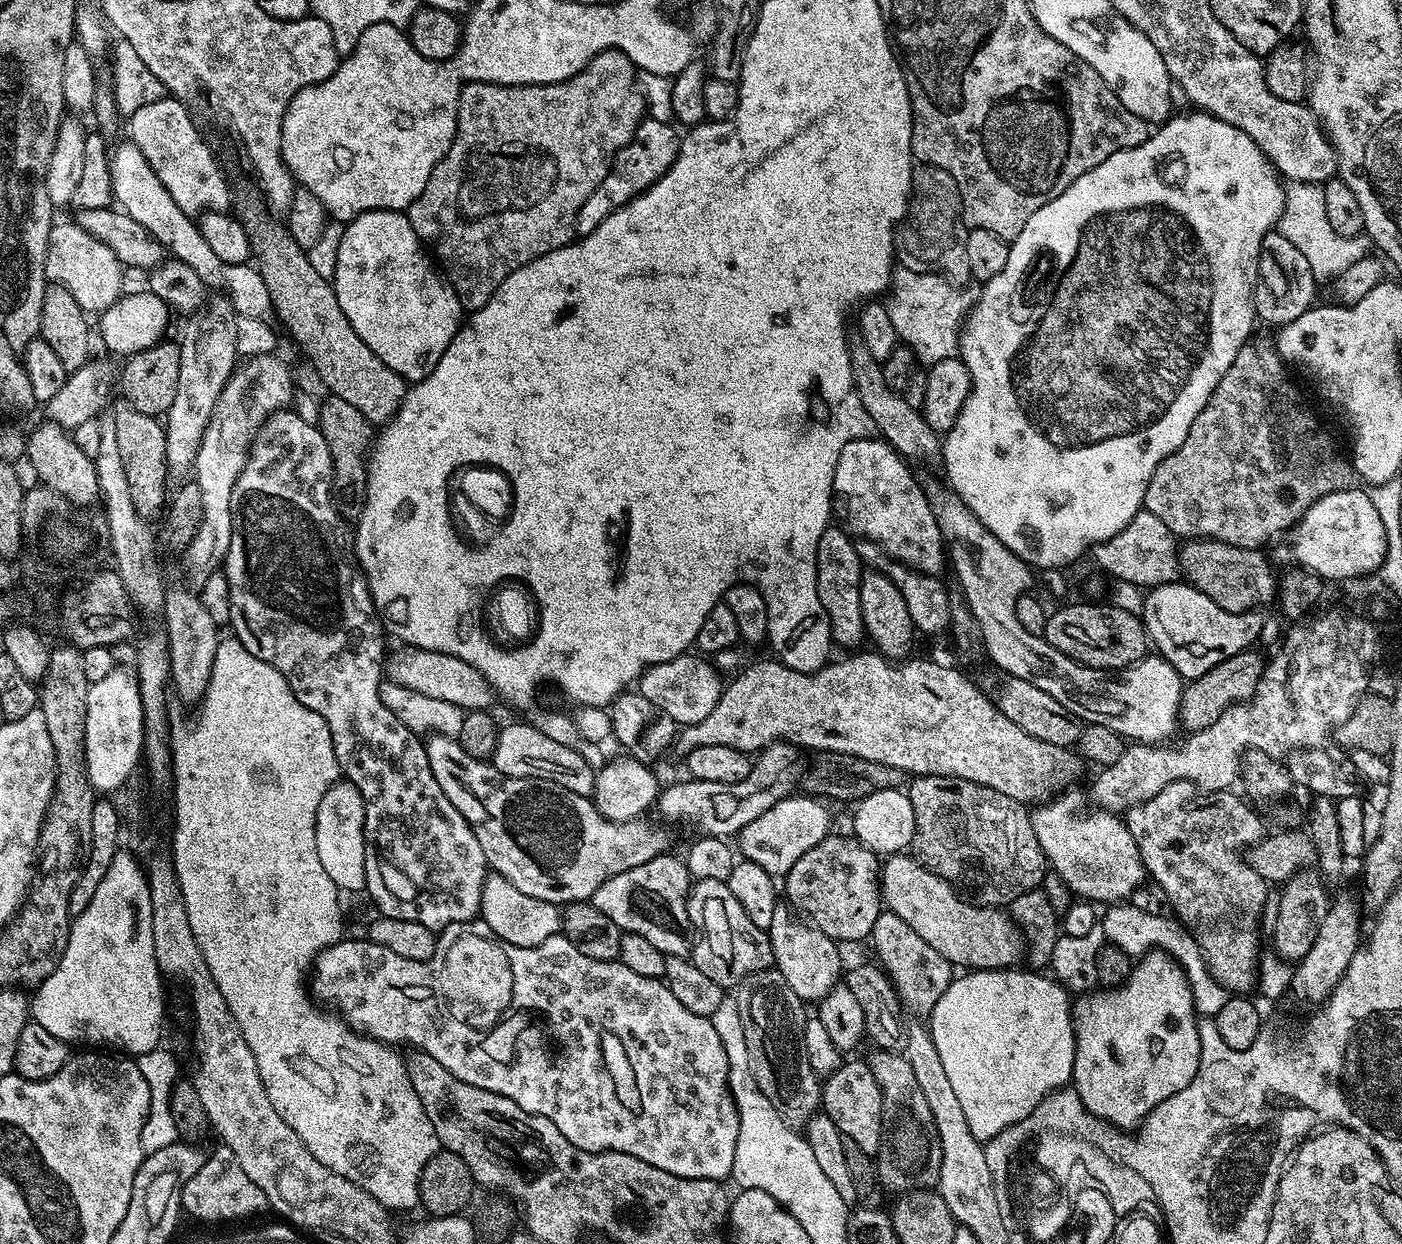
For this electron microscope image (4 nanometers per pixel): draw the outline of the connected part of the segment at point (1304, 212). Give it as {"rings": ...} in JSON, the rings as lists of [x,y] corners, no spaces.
{"rings":[[[1292,182],[1284,189],[1284,212],[1280,216],[1278,231],[1290,238],[1298,250],[1310,262],[1310,270],[1316,275],[1317,283],[1335,281],[1344,271],[1350,269],[1354,262],[1367,257],[1370,250],[1370,241],[1367,235],[1343,236],[1330,226],[1330,218],[1326,218],[1326,198],[1324,189],[1319,184],[1310,182]]]}

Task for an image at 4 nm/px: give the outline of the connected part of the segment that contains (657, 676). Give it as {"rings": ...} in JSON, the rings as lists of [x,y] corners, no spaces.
{"rings":[[[692,655],[675,656],[672,660],[645,668],[638,681],[638,691],[654,702],[654,706],[670,714],[677,726],[702,722],[702,718],[718,706],[726,687],[725,681],[720,681],[721,673],[709,661],[708,665],[703,655]]]}

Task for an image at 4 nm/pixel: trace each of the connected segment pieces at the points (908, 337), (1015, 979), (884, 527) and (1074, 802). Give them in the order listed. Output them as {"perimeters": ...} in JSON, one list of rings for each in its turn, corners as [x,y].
{"perimeters":[[[[903,266],[892,273],[888,313],[894,322],[897,337],[915,353],[917,361],[931,366],[960,351],[962,325],[980,296],[981,285],[969,283],[969,288],[959,288],[959,283],[938,272],[915,272]]],[[[968,970],[957,975],[953,979],[952,985],[946,990],[946,994],[942,994],[942,998],[938,998],[938,1002],[930,1014],[930,1019],[927,1021],[929,1024],[926,1024],[927,1031],[932,1037],[934,1050],[942,1062],[942,1070],[946,1070],[946,1082],[950,1082],[950,1090],[954,1092],[954,1098],[958,1098],[958,1102],[962,1106],[966,1126],[972,1132],[974,1139],[981,1142],[987,1142],[1000,1131],[1014,1126],[1016,1122],[1021,1122],[1048,1096],[1049,1092],[1063,1089],[1063,1084],[1067,1085],[1072,1078],[1074,1054],[1076,1053],[1076,1032],[1072,1028],[1074,1008],[1070,1000],[1068,1004],[1069,991],[1051,975],[1041,974],[1036,970],[1016,971],[1020,970]]],[[[883,438],[859,439],[855,441],[855,448],[856,468],[847,472],[849,457],[842,455],[838,458],[834,489],[835,495],[839,499],[841,496],[845,506],[848,507],[848,520],[852,523],[853,528],[851,531],[857,537],[873,540],[887,556],[893,556],[900,563],[908,565],[909,568],[915,568],[917,572],[940,574],[944,564],[946,568],[946,545],[932,511],[929,493],[924,493],[920,489],[915,474],[908,469],[909,461]]],[[[1065,791],[1063,793],[1064,800],[1056,800],[1060,798],[1052,798],[1049,799],[1047,802],[1041,803],[1039,806],[1033,807],[1031,809],[1030,815],[1032,817],[1032,829],[1034,830],[1034,834],[1038,838],[1038,842],[1040,843],[1040,848],[1044,852],[1044,859],[1050,865],[1051,871],[1052,868],[1054,871],[1060,875],[1060,880],[1062,883],[1065,884],[1066,887],[1069,888],[1070,891],[1073,892],[1073,897],[1079,898],[1081,901],[1084,902],[1091,902],[1093,905],[1096,906],[1109,906],[1115,905],[1129,899],[1128,896],[1131,894],[1132,891],[1135,890],[1136,887],[1139,886],[1143,880],[1146,880],[1146,873],[1144,871],[1144,863],[1142,862],[1142,858],[1140,857],[1140,851],[1138,850],[1138,846],[1134,842],[1134,838],[1130,834],[1130,830],[1128,829],[1127,823],[1123,819],[1120,820],[1116,816],[1111,816],[1108,812],[1099,812],[1096,808],[1084,808],[1084,796],[1080,792],[1068,792]]]]}

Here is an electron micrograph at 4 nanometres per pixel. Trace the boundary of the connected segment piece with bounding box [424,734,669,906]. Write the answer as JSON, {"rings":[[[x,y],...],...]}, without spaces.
{"rings":[[[432,734],[427,737],[424,749],[438,786],[442,786],[446,798],[454,802],[454,810],[458,810],[458,814],[462,814],[462,818],[466,818],[474,830],[478,846],[482,846],[488,860],[489,869],[512,881],[530,899],[541,899],[542,902],[557,906],[591,901],[594,890],[598,890],[602,882],[614,878],[614,874],[642,866],[642,862],[650,862],[655,856],[663,856],[669,851],[667,834],[647,824],[647,819],[626,822],[607,820],[589,797],[574,794],[552,780],[513,776],[488,780],[494,776],[493,769],[485,761],[466,754],[459,739]]]}

